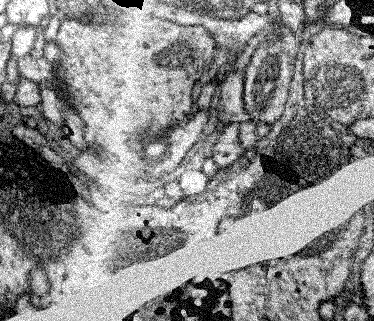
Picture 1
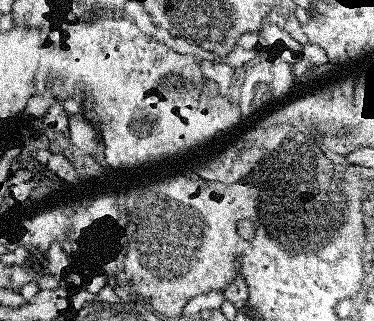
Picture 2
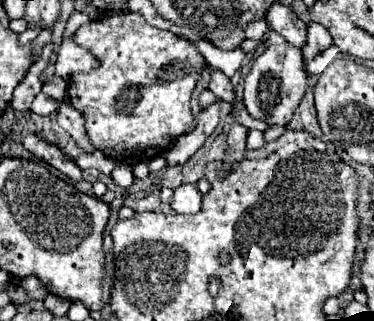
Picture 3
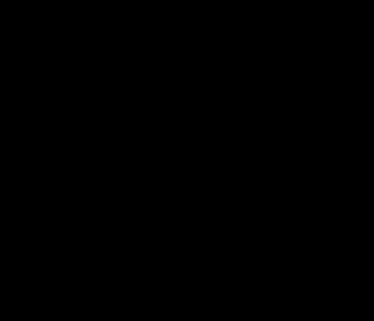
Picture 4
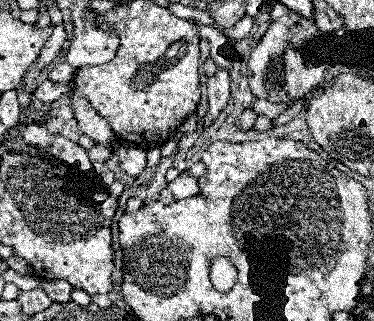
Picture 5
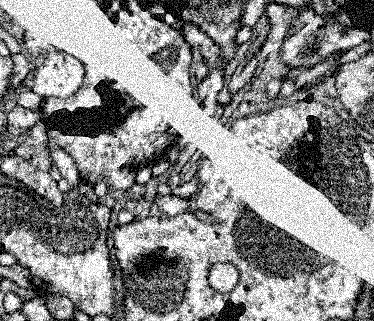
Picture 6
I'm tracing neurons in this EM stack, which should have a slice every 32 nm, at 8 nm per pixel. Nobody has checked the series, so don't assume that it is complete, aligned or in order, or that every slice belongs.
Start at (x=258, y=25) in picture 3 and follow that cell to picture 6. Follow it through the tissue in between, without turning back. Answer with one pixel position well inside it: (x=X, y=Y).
(x=256, y=7)

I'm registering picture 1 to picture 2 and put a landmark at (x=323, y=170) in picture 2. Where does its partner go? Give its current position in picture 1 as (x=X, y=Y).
(x=333, y=143)

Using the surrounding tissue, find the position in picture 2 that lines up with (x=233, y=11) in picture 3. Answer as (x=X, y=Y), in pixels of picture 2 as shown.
(x=221, y=20)

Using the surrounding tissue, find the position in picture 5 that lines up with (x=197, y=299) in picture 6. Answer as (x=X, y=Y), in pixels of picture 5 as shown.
(x=197, y=292)

